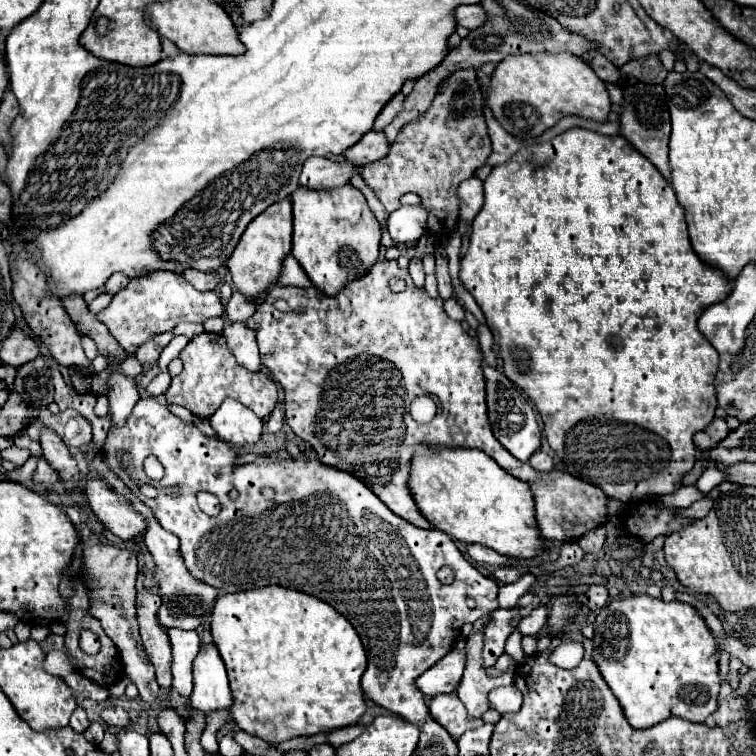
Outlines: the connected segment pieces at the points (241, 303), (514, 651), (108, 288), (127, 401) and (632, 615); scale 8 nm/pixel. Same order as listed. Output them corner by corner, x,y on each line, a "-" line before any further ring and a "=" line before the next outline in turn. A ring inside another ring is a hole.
233,292
231,300
225,304
225,316
229,322
247,322
251,318
251,302
239,292
=
514,630
506,641
505,652
507,652
507,654
509,654
516,662
518,661
520,664
525,664
528,660
528,656
524,654
521,648
522,638
523,636
520,632
=
113,274
113,276
105,282
105,292
107,292
107,294
115,294
115,292
119,292
121,288
125,288
127,282
129,282
127,276
123,276
123,274
=
115,372
109,380
109,418
111,418
111,426
113,428
123,428
129,412
133,410
135,402
139,400
139,392
135,388
133,378
121,376
119,372
=
649,594
611,600
605,608
601,608
601,612
595,618
593,644
593,662
597,664
605,684
617,696
625,712
625,718
633,728
649,728
671,716
679,716
691,722
705,722
705,718
717,710
717,642
705,626
705,620
697,614
697,610
691,604
683,604
677,600
665,602

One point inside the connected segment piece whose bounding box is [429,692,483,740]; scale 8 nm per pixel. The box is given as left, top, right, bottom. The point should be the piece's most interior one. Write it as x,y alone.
447,709

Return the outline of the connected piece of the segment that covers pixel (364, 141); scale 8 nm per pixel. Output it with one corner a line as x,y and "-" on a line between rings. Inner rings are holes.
367,132
357,144
343,152
343,158
355,166
365,166
369,162
381,160
389,152
389,142
383,132

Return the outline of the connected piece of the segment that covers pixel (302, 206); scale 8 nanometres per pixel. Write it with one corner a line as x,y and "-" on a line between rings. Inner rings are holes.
351,184
339,186
339,188
329,188
329,190
309,190
309,188
297,188
291,194
291,204
293,204
293,250
291,254
295,260
301,264
309,280
317,290
321,290
325,296
337,296
345,284
363,278
373,264
379,258
379,222
375,214
369,210
365,196
353,188

